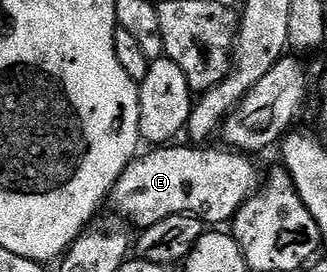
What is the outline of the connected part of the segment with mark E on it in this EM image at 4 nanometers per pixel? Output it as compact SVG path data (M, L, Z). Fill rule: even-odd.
M225 146L177 147L154 147L126 166L111 193L114 213L130 225L138 224L141 230L175 214L197 216L209 226L228 225L258 187L257 168L249 161L252 159Z

